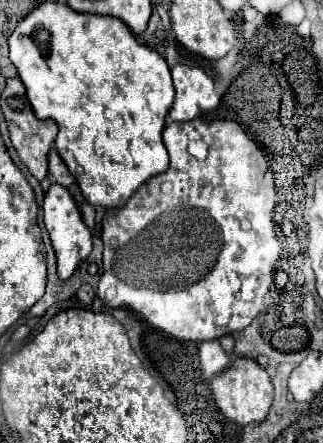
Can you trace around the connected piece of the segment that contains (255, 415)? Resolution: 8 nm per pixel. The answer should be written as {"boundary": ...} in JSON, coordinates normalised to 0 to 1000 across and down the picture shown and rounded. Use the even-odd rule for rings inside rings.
{"boundary":[[[728,806],[709,833],[697,833],[697,842],[672,842],[672,851],[653,856],[653,883],[684,932],[709,950],[728,950],[734,959],[814,950],[845,905],[845,869],[827,837],[802,828],[789,810],[771,810],[771,806]]]}

